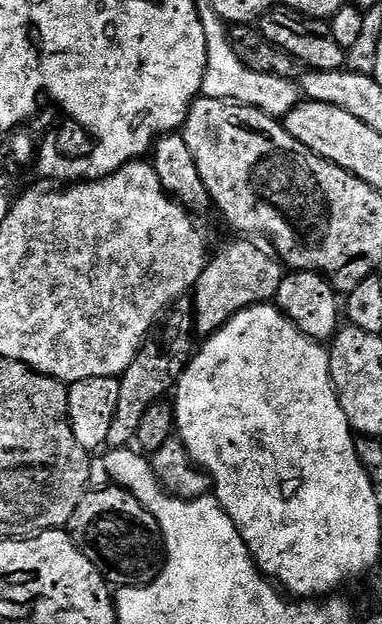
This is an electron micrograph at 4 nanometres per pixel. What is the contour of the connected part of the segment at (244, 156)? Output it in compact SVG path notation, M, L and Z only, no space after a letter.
M200 97L189 108L181 134L192 153L197 179L203 182L224 221L240 236L263 235L268 244L273 244L275 211L271 211L267 203L259 203L259 199L251 195L251 187L247 187L247 167L251 167L251 163L259 159L259 151L263 151L263 131L259 131L259 123L255 123L255 127L251 127L251 123L235 123L235 119L247 119L247 115L239 115L243 108L245 104L233 103L230 99Z

